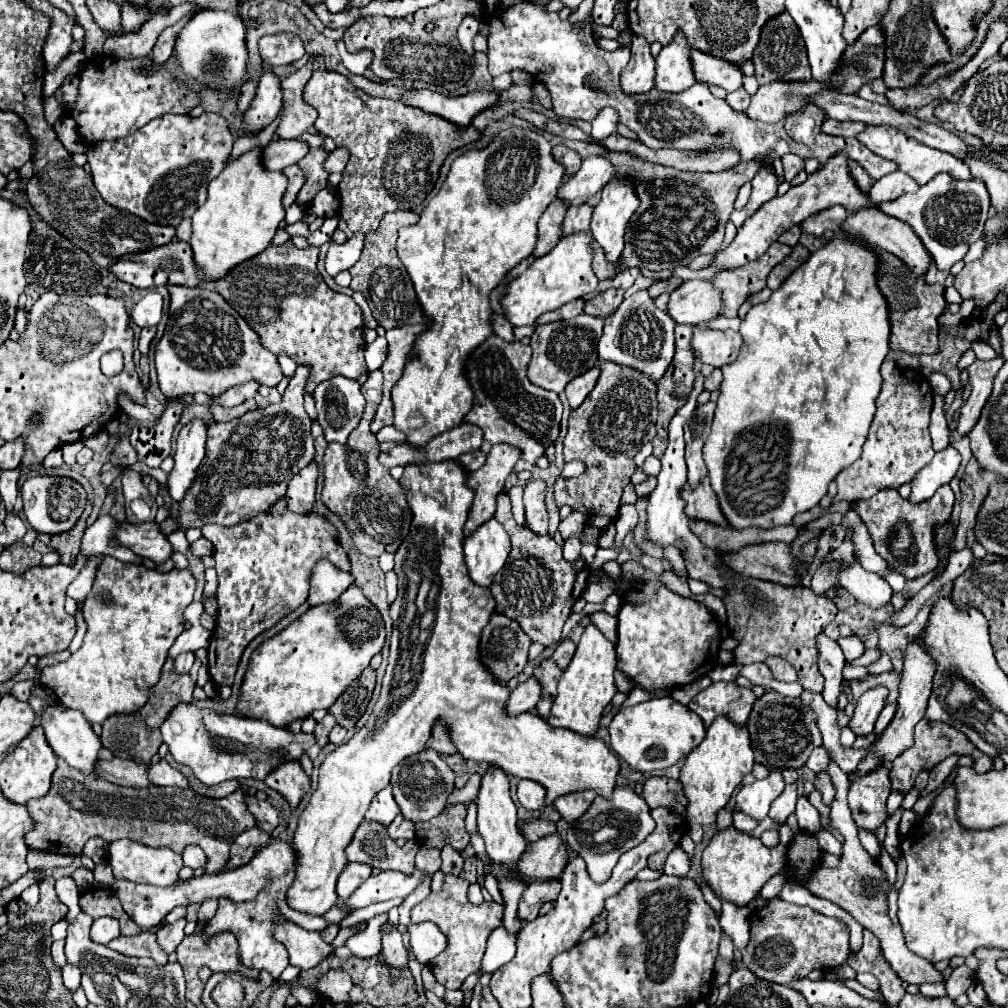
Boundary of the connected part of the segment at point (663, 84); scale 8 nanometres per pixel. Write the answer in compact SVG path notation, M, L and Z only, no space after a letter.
M676 35L674 43L660 51L656 57L654 89L662 93L680 93L696 83L696 79L692 79L692 65L688 63L690 51L682 35Z

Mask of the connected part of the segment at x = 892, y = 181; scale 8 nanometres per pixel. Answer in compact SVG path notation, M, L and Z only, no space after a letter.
M894 171L886 177L882 177L880 181L876 181L868 193L870 201L874 205L886 203L886 201L894 201L904 193L914 193L918 189L918 185L914 183L914 179L910 179L908 175L904 175L902 171Z

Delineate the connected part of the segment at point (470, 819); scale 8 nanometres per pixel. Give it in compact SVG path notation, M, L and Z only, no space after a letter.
M468 803L468 805L466 805L466 809L468 809L468 813L466 813L465 818L466 830L470 835L472 835L472 833L478 832L476 823L477 808L474 803Z

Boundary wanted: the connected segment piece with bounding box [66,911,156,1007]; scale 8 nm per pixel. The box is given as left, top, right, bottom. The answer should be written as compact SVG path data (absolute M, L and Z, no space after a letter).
M80 911L76 915L74 921L70 921L68 925L68 937L66 937L66 959L68 963L76 965L80 971L82 971L82 989L88 997L90 1003L96 1003L96 1005L110 1005L114 1007L114 1003L110 1001L110 975L106 971L106 965L108 963L126 963L126 965L142 965L142 967L156 967L156 963L152 959L138 959L138 957L124 957L112 949L108 949L106 945L98 945L98 943L92 943L88 931L90 931L90 925L92 925L92 917L86 915L84 911Z

